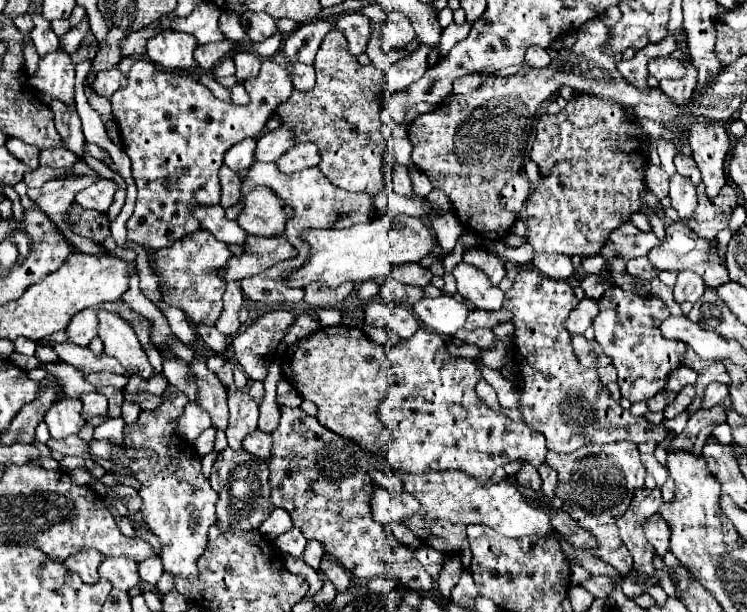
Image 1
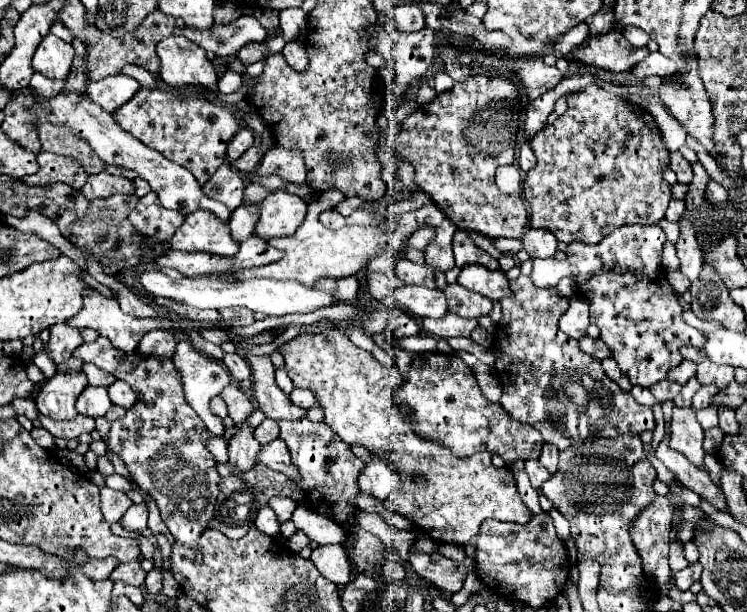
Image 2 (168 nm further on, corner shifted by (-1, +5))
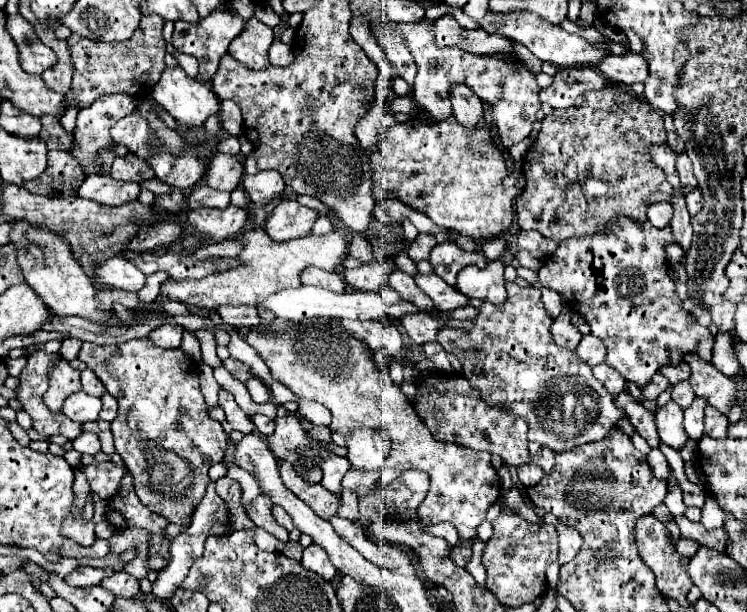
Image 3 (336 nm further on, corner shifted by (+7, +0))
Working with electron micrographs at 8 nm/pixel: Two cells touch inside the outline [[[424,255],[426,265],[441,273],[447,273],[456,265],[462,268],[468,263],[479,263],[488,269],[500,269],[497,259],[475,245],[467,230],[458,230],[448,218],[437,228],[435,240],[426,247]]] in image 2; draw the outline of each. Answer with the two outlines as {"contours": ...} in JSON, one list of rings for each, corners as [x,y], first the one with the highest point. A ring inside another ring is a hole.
{"contours":[[[[445,218],[437,228],[435,240],[432,240],[431,245],[424,250],[426,265],[434,271],[447,273],[456,266],[452,245],[456,231],[458,227],[450,219]]],[[[467,230],[456,231],[454,239],[452,239],[452,245],[457,267],[462,268],[468,263],[479,263],[485,265],[488,269],[500,269],[499,261],[493,259],[489,253],[475,245]]]]}

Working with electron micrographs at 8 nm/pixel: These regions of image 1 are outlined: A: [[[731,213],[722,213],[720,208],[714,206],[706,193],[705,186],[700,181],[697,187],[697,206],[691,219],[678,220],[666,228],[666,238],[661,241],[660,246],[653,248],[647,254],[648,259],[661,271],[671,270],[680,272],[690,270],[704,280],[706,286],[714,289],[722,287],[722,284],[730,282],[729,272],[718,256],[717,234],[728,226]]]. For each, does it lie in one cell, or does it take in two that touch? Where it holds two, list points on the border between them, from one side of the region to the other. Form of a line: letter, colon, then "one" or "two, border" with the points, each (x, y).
A: two, border (681, 220), (698, 235), (715, 239)

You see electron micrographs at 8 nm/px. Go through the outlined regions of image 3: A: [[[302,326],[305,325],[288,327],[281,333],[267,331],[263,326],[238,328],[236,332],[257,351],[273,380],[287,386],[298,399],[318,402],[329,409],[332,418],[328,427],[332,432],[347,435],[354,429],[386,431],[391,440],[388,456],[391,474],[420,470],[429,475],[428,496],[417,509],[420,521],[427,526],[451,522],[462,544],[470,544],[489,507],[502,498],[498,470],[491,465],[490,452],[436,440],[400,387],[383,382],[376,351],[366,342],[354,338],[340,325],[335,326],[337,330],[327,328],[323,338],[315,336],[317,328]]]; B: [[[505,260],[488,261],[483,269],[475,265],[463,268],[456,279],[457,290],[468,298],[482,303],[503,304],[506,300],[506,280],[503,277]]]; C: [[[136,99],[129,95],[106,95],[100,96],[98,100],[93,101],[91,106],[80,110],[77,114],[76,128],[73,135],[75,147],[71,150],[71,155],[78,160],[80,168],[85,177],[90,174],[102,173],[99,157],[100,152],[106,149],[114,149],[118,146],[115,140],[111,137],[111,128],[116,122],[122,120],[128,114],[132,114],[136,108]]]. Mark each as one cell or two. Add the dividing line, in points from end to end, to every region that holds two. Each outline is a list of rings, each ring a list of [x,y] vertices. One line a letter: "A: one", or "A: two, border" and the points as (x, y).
A: one
B: one
C: one

